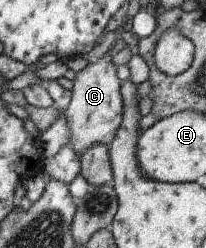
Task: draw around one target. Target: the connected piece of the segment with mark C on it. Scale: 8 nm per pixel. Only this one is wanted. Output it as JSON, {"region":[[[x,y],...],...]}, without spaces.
{"region":[[[103,55],[101,58],[91,59],[89,64],[75,72],[73,78],[73,88],[71,92],[71,101],[64,110],[67,130],[69,130],[69,147],[78,157],[95,144],[111,144],[121,118],[123,118],[123,98],[121,98],[120,80],[116,76],[116,66],[112,58]]]}

